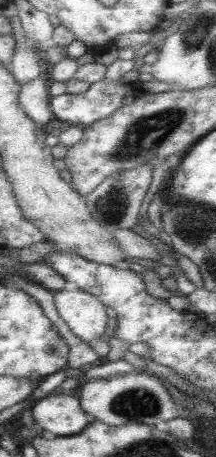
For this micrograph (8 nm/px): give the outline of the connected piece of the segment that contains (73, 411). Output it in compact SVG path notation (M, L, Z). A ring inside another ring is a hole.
M53 393L39 399L32 407L31 419L43 435L54 437L76 434L91 421L72 393Z

